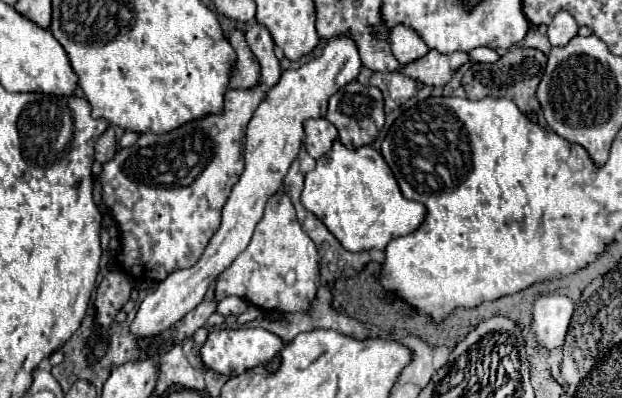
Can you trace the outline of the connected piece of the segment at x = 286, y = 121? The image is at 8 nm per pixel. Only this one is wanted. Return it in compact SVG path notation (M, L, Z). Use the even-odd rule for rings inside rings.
M341 33L329 39L319 57L301 65L299 69L283 71L279 83L267 91L265 101L253 113L245 133L245 169L239 181L233 185L231 195L221 211L221 225L209 239L199 261L189 269L173 271L159 287L143 299L137 309L135 321L131 323L131 333L139 337L153 337L173 327L191 309L195 309L209 285L233 263L233 259L249 245L257 221L263 217L265 203L283 185L291 163L297 157L303 139L303 121L309 117L325 117L327 101L333 93L343 89L347 83L355 81L361 73L361 57L355 41L349 33Z

